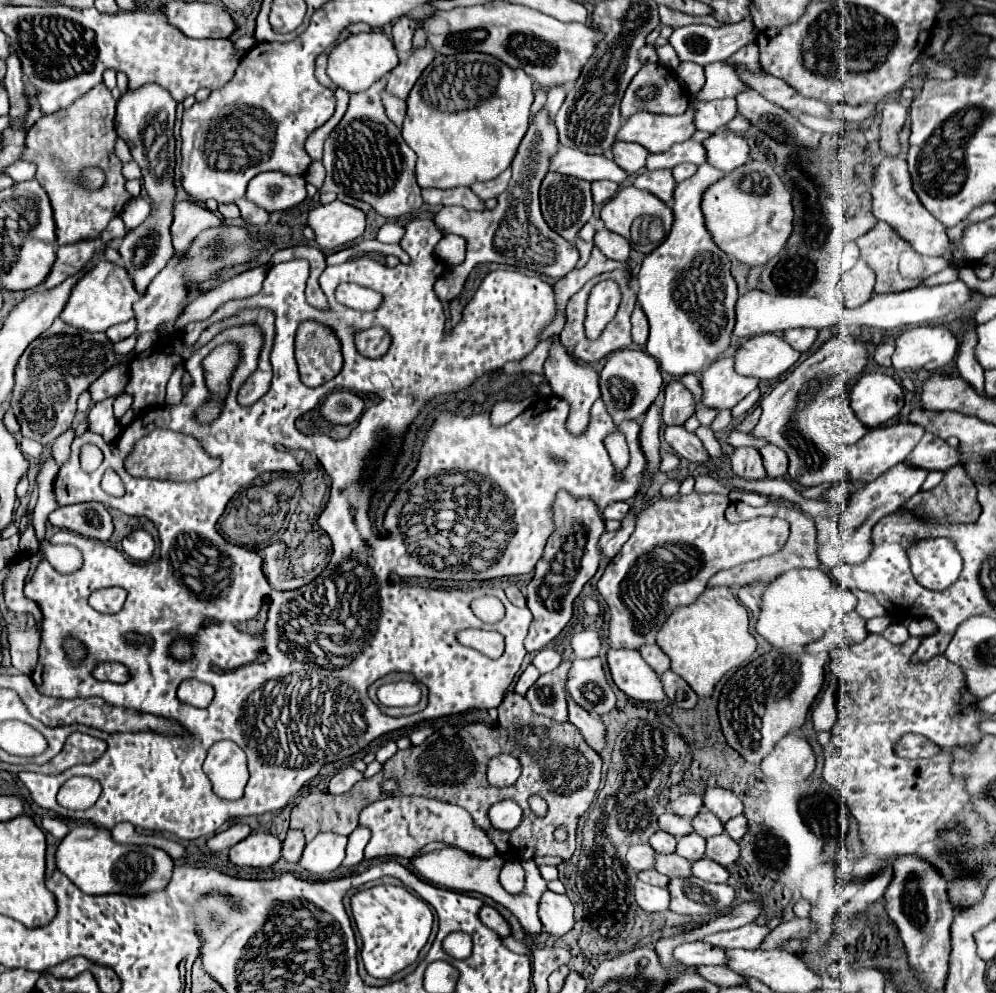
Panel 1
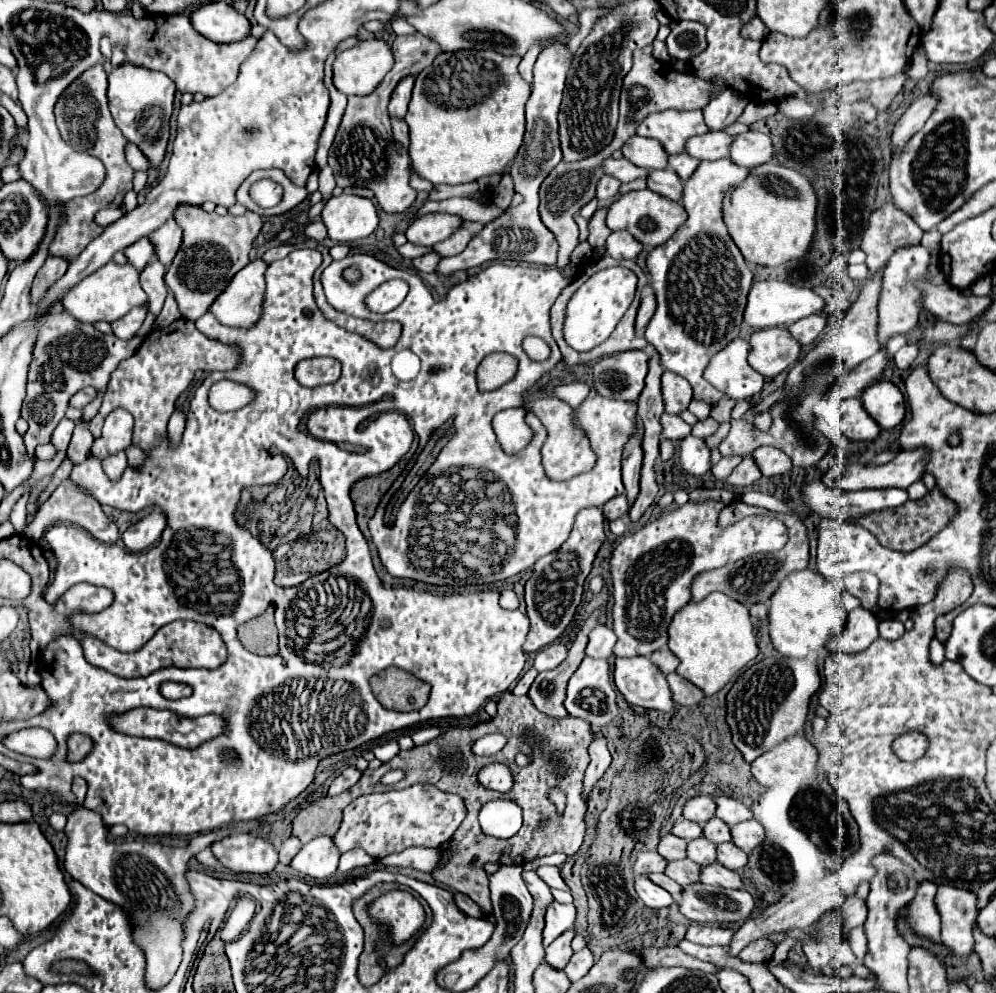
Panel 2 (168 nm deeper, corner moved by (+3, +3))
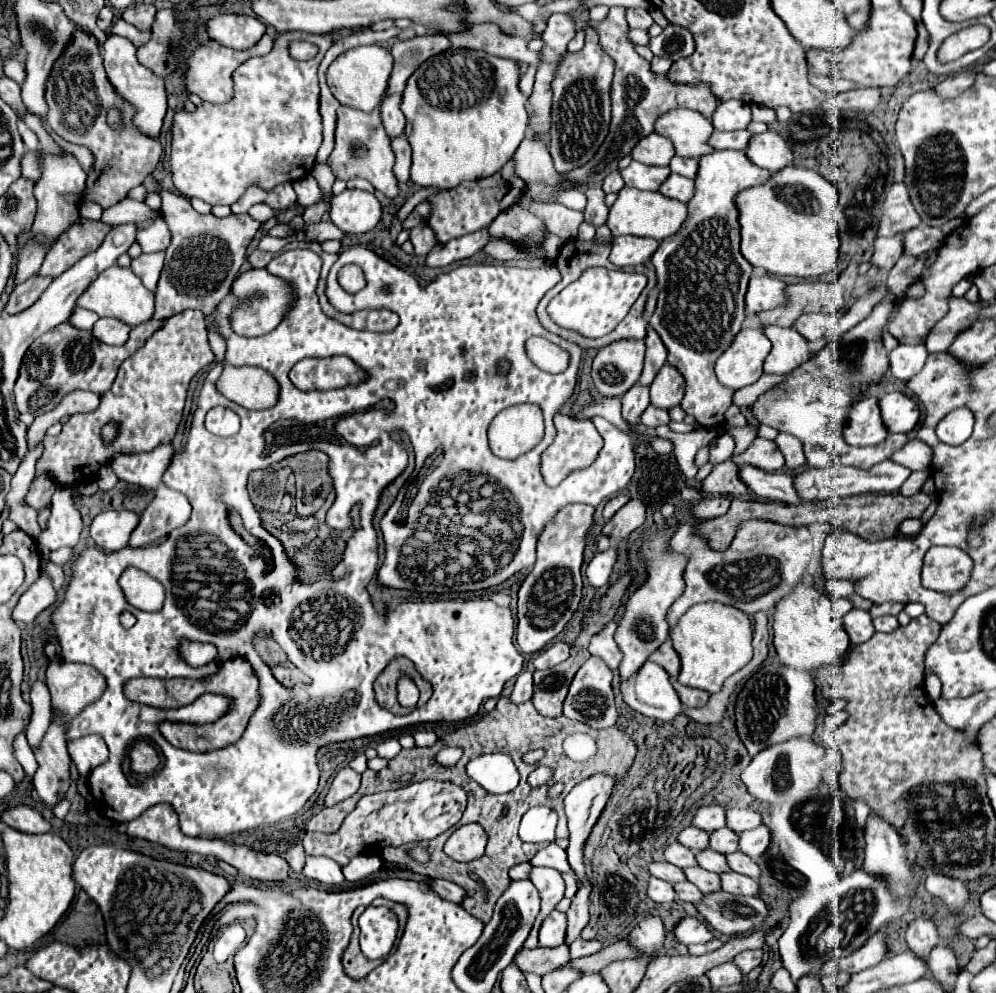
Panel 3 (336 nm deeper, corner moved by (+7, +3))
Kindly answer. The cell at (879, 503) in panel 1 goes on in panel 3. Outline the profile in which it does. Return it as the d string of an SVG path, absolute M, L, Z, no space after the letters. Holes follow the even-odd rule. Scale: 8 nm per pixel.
M740 465L740 473L742 473L742 481L746 481L748 489L758 497L780 501L786 505L804 503L804 499L798 495L794 487L794 475L790 473L766 473L750 465Z

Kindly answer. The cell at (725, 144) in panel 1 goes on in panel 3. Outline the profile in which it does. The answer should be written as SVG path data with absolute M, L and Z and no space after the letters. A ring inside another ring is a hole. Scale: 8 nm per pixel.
M764 131L760 135L752 135L752 139L746 147L746 157L754 165L764 167L770 173L792 163L792 151L788 149L786 141L774 131Z

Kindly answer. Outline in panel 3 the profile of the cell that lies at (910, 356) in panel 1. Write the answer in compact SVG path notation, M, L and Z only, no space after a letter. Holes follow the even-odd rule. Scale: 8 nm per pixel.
M898 345L890 353L890 373L896 379L908 381L924 367L924 347L922 345Z

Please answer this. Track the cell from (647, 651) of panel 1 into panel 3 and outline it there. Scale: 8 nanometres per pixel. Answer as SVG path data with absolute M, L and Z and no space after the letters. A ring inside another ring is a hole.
M670 639L650 655L650 661L658 663L670 677L678 677L678 671L680 671L680 659L678 659L678 653L672 649Z

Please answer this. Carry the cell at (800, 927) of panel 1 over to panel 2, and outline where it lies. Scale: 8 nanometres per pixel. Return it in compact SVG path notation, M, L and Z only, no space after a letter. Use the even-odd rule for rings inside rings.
M758 939L758 941L750 943L748 947L744 947L738 953L738 959L746 961L746 963L766 963L772 957L774 949L776 949L776 945L770 939Z

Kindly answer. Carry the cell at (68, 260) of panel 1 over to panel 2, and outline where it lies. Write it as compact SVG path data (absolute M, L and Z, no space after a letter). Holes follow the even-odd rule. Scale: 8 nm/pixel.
M48 257L46 259L46 263L40 267L40 271L36 273L36 279L32 283L32 291L30 291L32 305L42 301L46 291L66 273L66 269L68 269L68 261L64 261L60 257Z

